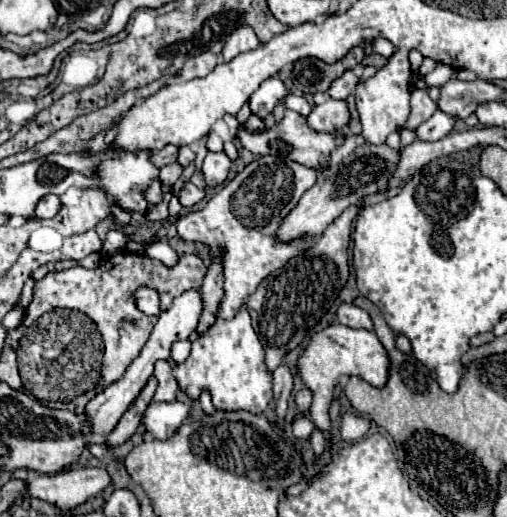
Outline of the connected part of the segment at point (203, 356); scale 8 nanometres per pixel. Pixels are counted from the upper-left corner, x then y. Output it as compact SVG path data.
M246 306L230 320L218 318L216 324L198 340L192 342L190 356L174 366L174 376L178 378L180 390L190 398L198 398L202 388L208 388L212 402L218 410L266 410L272 400L272 372L264 362L264 348L250 324L250 314Z

